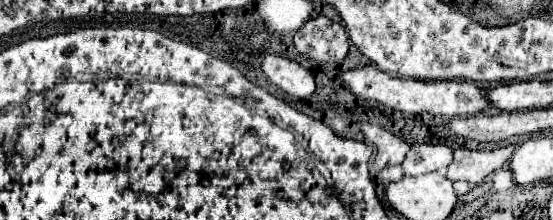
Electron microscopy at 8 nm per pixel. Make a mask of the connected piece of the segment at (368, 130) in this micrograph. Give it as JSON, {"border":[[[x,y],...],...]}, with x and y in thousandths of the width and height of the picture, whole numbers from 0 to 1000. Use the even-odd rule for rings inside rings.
{"border":[[[655,559],[655,605],[658,632],[665,650],[680,659],[680,723],[676,723],[676,768],[691,777],[698,759],[709,750],[723,750],[741,677],[741,659],[734,641],[727,641],[723,623],[709,614],[705,595],[684,577],[684,568],[669,568],[669,559]]]}

